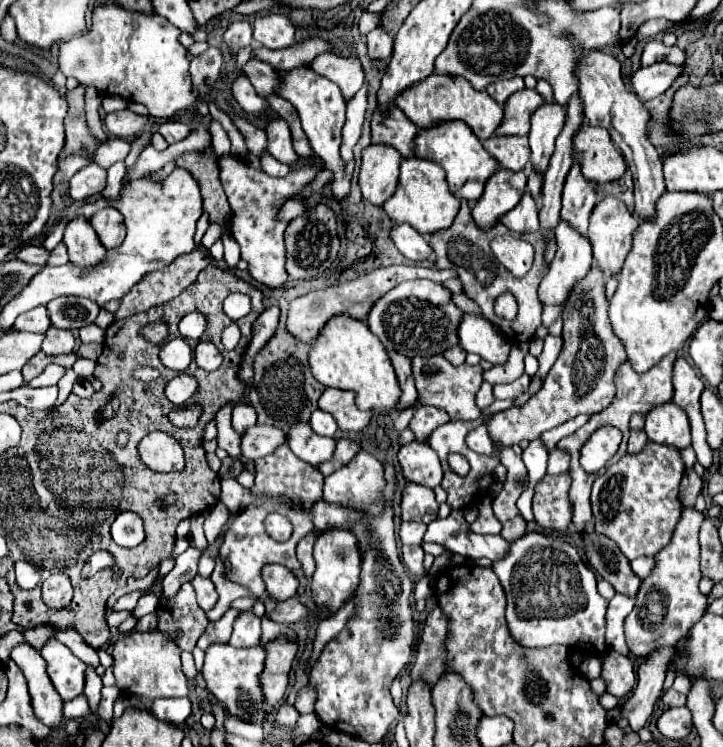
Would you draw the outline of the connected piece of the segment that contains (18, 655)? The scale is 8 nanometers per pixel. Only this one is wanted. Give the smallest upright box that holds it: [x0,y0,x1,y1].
[10,642,62,728]

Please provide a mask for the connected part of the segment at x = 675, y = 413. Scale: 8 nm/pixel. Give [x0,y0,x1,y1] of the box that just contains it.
[644,402,690,450]

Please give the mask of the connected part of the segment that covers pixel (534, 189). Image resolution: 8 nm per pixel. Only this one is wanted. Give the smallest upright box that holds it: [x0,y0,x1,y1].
[528,170,542,208]

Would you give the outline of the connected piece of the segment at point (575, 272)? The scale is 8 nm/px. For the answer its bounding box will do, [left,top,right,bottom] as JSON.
[538,220,592,304]

